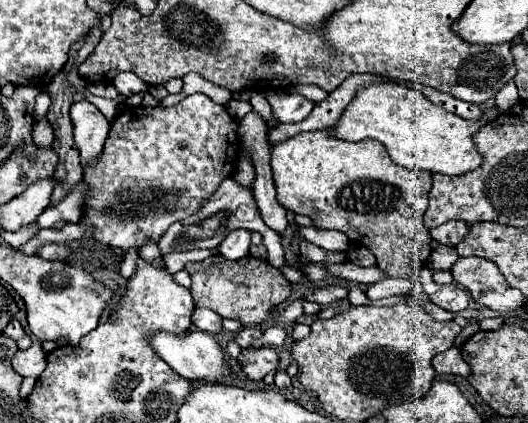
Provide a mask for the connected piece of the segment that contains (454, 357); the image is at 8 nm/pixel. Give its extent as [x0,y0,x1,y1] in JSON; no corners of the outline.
[433,348,471,378]

